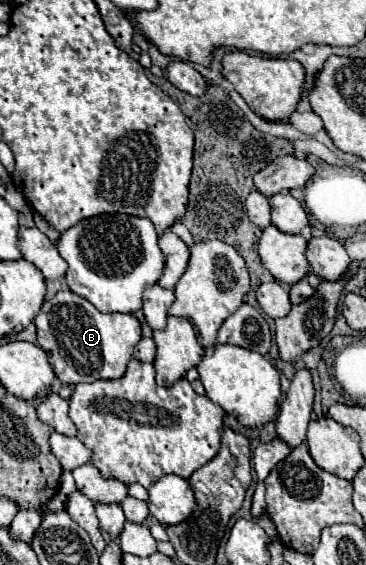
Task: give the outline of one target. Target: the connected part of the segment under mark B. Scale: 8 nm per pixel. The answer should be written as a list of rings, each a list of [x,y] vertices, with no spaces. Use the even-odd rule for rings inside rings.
[[[70,290],[46,300],[34,324],[38,330],[38,346],[48,354],[48,362],[62,384],[122,378],[140,342],[140,322],[134,314],[102,314],[88,300]]]

